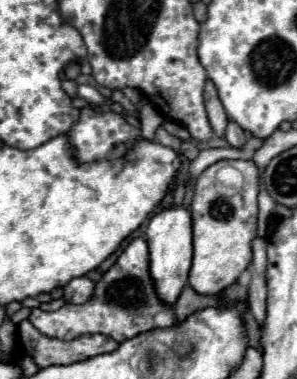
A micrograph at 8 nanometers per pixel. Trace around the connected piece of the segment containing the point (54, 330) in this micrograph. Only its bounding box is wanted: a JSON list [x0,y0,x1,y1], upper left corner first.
[30,236,176,342]

